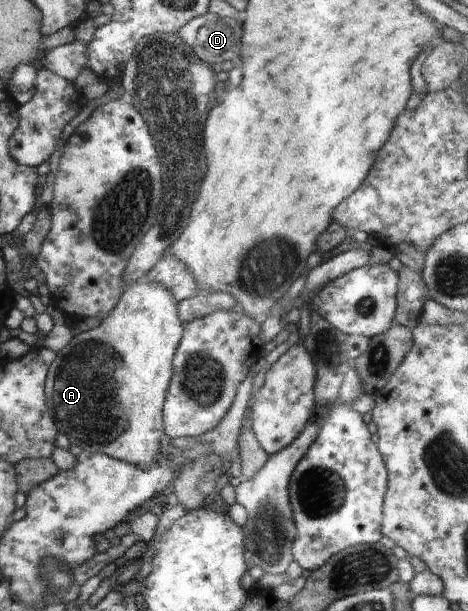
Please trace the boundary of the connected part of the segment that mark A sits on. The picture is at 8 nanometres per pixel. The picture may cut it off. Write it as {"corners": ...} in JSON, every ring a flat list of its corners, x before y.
{"corners":[[139,280,121,293,119,302,97,328,71,338,48,368,45,381,47,408,60,434,89,453,103,453,147,470,162,454,161,410,173,376,172,360,183,336,175,297,161,284]]}

